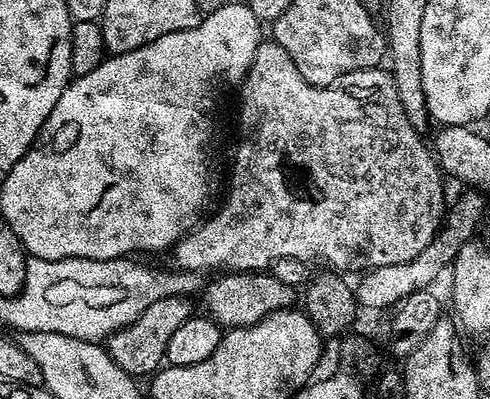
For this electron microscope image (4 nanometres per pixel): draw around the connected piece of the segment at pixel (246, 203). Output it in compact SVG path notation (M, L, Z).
M262 42L244 83L244 139L239 142L237 170L227 176L229 197L225 201L222 199L212 215L202 219L192 232L186 234L178 244L173 245L171 255L177 263L174 265L183 272L206 274L205 272L211 271L212 268L221 268L217 270L229 272L260 272L268 269L270 267L268 264L273 264L276 260L326 260L329 263L326 265L338 273L361 274L379 266L411 262L421 250L426 249L427 244L442 228L443 217L447 211L445 184L441 181L443 171L430 145L428 143L425 145L421 141L422 133L415 126L411 126L403 110L403 102L399 102L399 90L393 81L392 71L385 69L384 72L383 69L384 67L381 66L364 68L347 74L344 80L329 84L326 88L315 86L307 82L303 74L299 74L295 62L291 62L283 46L275 42Z

